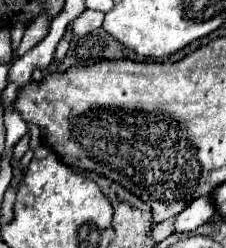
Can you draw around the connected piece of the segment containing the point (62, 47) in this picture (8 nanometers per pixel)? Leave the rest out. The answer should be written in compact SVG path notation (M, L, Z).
M70 24L70 26L68 26L68 30L66 30L64 36L62 37L62 40L60 40L60 42L58 43L54 55L55 59L61 60L62 58L64 58L64 56L66 56L70 45L70 40L72 40L72 36L74 36L74 34L72 34L72 24Z

